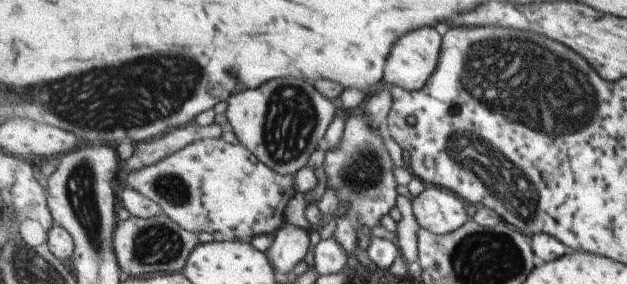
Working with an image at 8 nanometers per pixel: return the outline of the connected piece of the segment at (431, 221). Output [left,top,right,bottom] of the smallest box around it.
[412,188,471,235]

